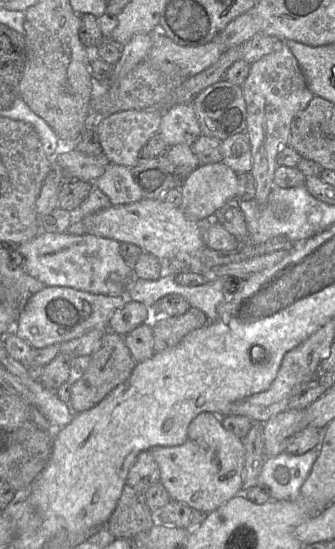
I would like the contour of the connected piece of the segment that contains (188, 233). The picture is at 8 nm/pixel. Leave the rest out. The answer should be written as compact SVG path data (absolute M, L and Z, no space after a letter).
M163 200L140 201L110 206L107 209L82 217L85 232L97 237L113 239L119 243L132 243L160 261L168 261L178 255L190 254L205 247L203 224L189 220L180 208Z

